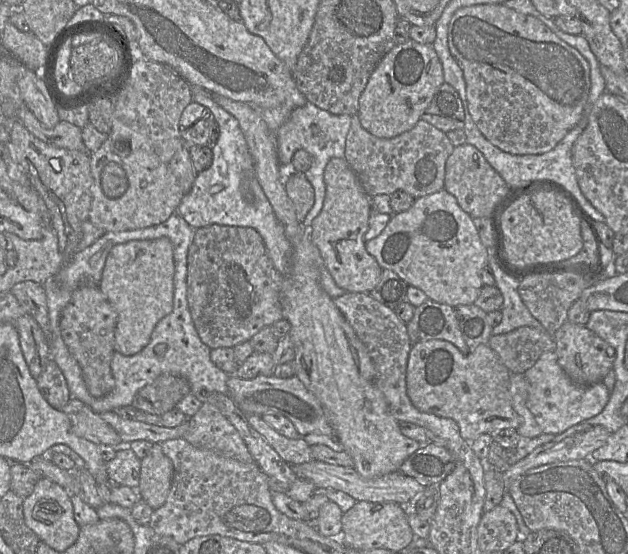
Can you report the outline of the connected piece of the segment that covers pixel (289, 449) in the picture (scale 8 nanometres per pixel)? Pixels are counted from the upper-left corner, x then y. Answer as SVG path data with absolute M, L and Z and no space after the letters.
M250 414L247 419L286 463L295 465L313 460L311 446L302 437L289 439L279 434L259 415Z

